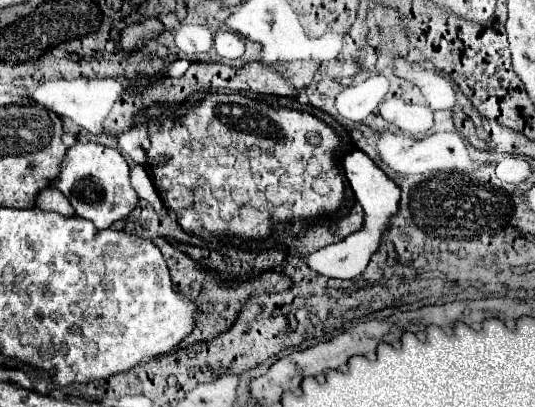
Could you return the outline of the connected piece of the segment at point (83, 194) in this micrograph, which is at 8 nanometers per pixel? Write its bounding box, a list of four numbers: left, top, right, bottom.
[55,141,139,229]

